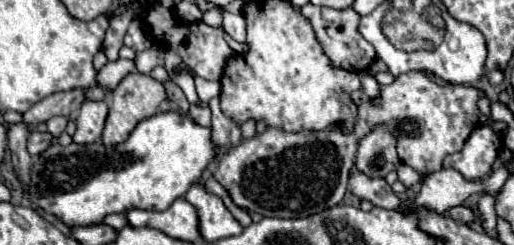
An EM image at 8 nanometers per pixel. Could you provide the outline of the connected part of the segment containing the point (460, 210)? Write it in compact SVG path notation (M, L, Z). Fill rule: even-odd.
M460 205L460 207L454 207L454 209L450 209L448 213L444 213L446 217L452 217L452 219L456 219L456 221L460 221L460 223L470 223L472 221L472 211L468 209L468 207L464 207L464 205Z

